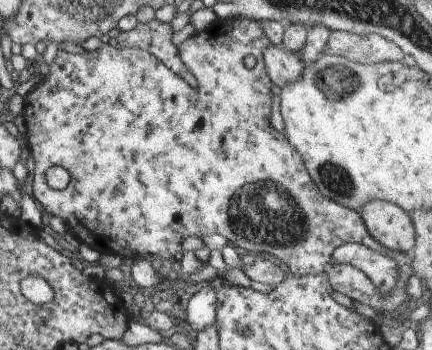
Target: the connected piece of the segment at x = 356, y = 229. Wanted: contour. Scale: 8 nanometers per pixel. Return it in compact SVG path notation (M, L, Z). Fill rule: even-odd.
M234 16L230 19L217 19L211 26L201 32L195 32L185 41L181 41L176 47L177 56L187 71L195 77L197 82L197 90L191 89L189 85L181 77L177 77L166 69L162 64L152 57L148 52L136 49L135 47L111 47L108 44L101 44L95 51L85 50L67 50L59 49L57 56L49 65L49 76L40 76L40 81L35 83L35 87L23 97L22 119L26 128L27 144L35 168L33 169L33 177L31 177L31 195L33 195L39 208L47 212L50 216L63 219L72 236L80 243L85 243L87 247L97 251L105 257L112 254L120 258L137 258L156 255L159 258L172 259L176 253L182 252L181 241L186 237L204 237L205 235L213 235L219 233L221 237L225 237L229 243L237 245L249 251L252 254L259 252L271 253L275 259L279 259L287 269L289 275L293 277L301 277L304 275L319 275L323 272L323 265L329 263L329 257L333 253L333 249L343 245L344 243L358 243L363 247L368 247L373 251L382 252L383 255L391 257L398 266L398 279L392 291L387 295L379 295L375 291L375 287L369 279L363 279L361 283L367 281L367 287L355 287L351 285L351 289L343 289L343 293L347 293L352 301L358 301L371 307L377 313L392 312L399 309L400 306L409 298L406 293L406 282L412 273L412 265L409 263L409 254L403 252L395 252L391 249L384 248L367 233L366 227L363 225L360 214L351 211L331 199L323 197L315 184L311 181L307 170L303 165L303 161L299 154L289 145L289 141L284 135L279 134L273 127L269 125L269 104L273 94L269 92L271 83L267 78L263 59L260 54L264 52L266 47L271 44L265 33L261 30L257 22L250 18L241 18ZM252 54L256 56L256 65L252 69L245 69L242 64L244 56ZM52 165L59 165L69 173L69 183L63 190L55 190L49 188L45 182L45 171Z

